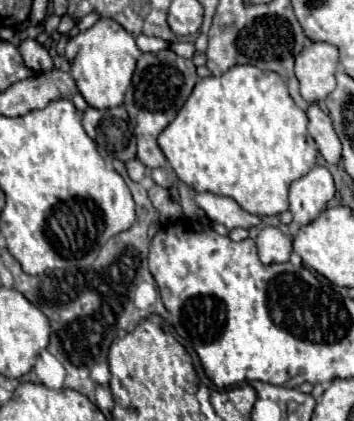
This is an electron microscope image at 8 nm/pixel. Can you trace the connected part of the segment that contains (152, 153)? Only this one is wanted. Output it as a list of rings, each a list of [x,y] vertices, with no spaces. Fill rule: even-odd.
[[[166,49],[160,53],[144,53],[138,59],[136,71],[134,71],[134,79],[132,79],[132,87],[130,91],[126,91],[126,111],[130,115],[130,123],[134,125],[134,135],[136,135],[136,143],[138,143],[138,159],[148,167],[164,167],[166,165],[166,157],[160,151],[158,155],[158,131],[162,131],[178,113],[178,109],[184,105],[184,101],[188,99],[188,95],[192,93],[194,85],[196,85],[196,67],[190,59],[184,59],[180,55],[176,55],[174,51]]]

